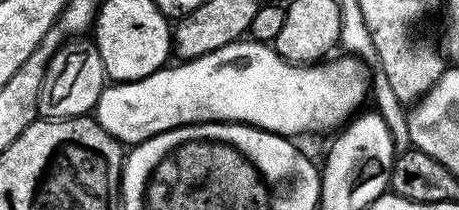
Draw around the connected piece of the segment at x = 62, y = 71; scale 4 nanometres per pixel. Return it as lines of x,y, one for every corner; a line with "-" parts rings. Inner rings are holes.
73,37
61,44
53,58
49,60
49,67
45,70
45,80
41,86
41,96
37,102
37,114
42,119
70,119
80,115
89,115
96,108
101,92
107,86
107,76
103,57
99,53
96,42
85,40
85,37

